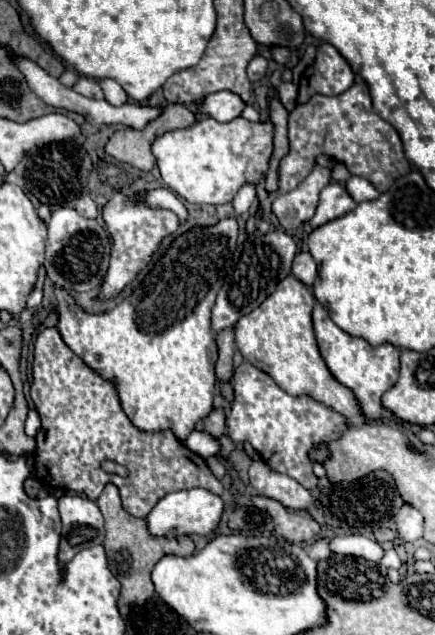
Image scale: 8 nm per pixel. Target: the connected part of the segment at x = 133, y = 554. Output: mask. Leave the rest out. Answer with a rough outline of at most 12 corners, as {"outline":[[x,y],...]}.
{"outline":[[116,485],[98,497],[104,549],[122,585],[118,609],[154,595],[162,555],[192,555],[190,537],[152,537],[120,505]]}

